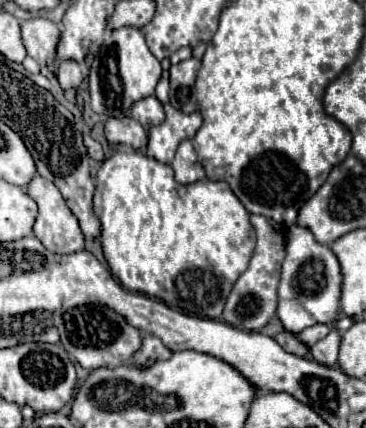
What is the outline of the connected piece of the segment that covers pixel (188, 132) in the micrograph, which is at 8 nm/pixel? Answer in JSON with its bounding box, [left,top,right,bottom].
[146,103,202,163]

